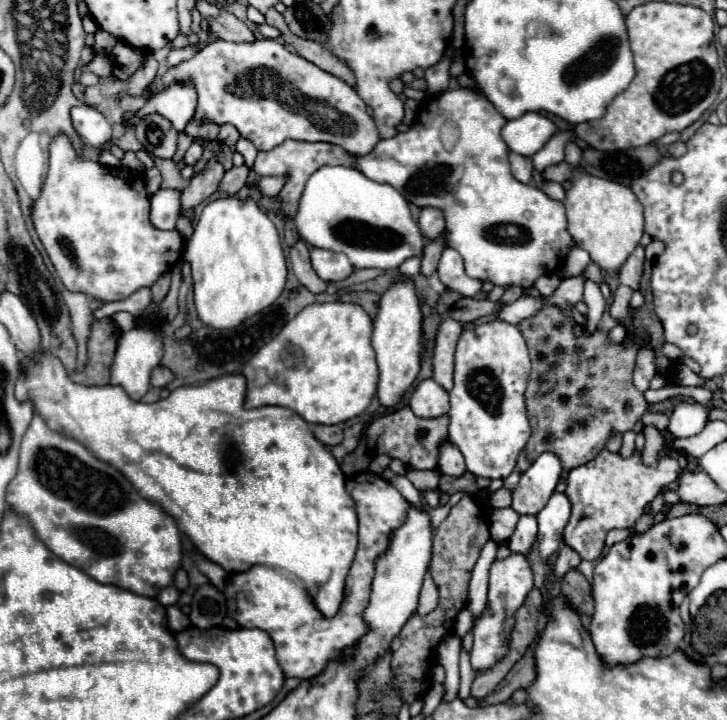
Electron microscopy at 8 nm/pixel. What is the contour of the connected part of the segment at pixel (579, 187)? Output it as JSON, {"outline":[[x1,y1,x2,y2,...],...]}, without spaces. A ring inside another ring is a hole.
{"outline":[[570,141,566,145,564,161,572,167,572,185,566,191,564,207,568,217,568,233,574,237,576,245,586,249,594,263,602,267,606,273,618,273,624,257,632,253,644,233,644,209,638,197,632,193,630,187,620,185,616,181,608,181,602,177,588,175,578,167,580,161,580,147]]}

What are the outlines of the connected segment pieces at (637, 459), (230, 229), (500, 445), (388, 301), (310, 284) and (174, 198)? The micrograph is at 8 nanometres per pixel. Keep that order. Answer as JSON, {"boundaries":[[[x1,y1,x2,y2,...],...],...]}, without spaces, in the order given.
{"boundaries":[[[602,449,590,463,586,463,582,467,576,467,568,473,568,479,566,479,568,487,566,487,564,493,572,503,572,515,570,515,570,521,564,529,564,543,570,545,572,549,576,549,582,559,592,561,592,559,600,557,600,553,604,549,606,533,610,529,634,527,638,517,644,513,644,507,660,493,662,487,676,481,678,475,680,475,680,465,672,457,662,457,662,459,658,459,656,467,648,467,648,465,644,465,642,453,638,449,634,449,634,453,630,457,622,457,620,453,610,453,608,449]],[[228,195,210,201,204,207,194,233,186,243,184,259,192,267,196,311,202,323,214,329,234,329,246,317,260,313,264,307,272,305,280,297,286,283,286,257,282,253,278,231,272,219,258,207,254,199,240,201,236,195]],[[490,321,464,329,456,345,456,367,454,367,454,387,450,391,450,431,448,437,456,443,466,459,466,469,476,477,506,479,514,467,520,451,530,437,530,425,524,409,524,389,528,385,530,357,526,341,520,329,506,321]],[[412,279,394,281,380,299,380,309,374,319,372,347,376,351,376,361,380,369,378,381,378,399,384,407,394,407,404,391,416,381,420,373,420,355,422,355,422,309]],[[296,241,290,247,290,263,298,277,298,281,312,293,324,293,326,281,316,277,316,271,312,269,312,263,308,261,308,245,304,241]],[[158,189,152,195,152,211,150,219,152,225,158,229,174,229,176,221,180,217,180,191,178,189]]]}

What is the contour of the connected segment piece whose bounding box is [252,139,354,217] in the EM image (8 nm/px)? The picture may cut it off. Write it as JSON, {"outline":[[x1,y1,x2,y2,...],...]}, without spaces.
{"outline":[[286,139,282,145,270,149,270,151,258,151,258,157,254,161,252,171,260,177,264,175,290,175,288,183,284,185,284,189,280,191,280,199,284,201,284,213,294,217,296,215,296,201,300,199,300,193,304,191,304,185,308,181,308,177,324,167,324,165,346,165,346,167,354,167,354,159,348,151,340,149,338,145,332,143,306,143,306,141,294,141,294,139]]}

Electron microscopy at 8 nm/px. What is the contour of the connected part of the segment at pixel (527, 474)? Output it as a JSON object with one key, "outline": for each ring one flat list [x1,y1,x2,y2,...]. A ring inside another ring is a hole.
{"outline":[[542,453,532,467,522,473,520,483,514,489,512,509,520,515,538,513,554,493,560,473,560,459,554,453]]}

